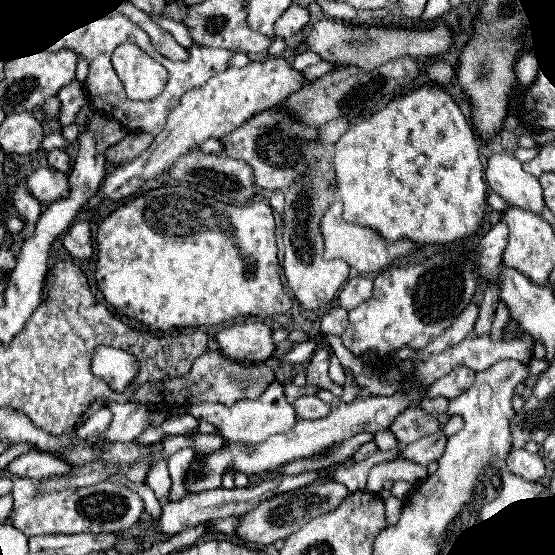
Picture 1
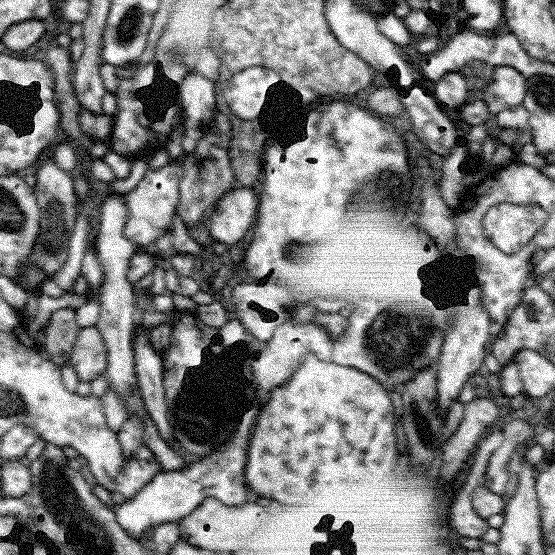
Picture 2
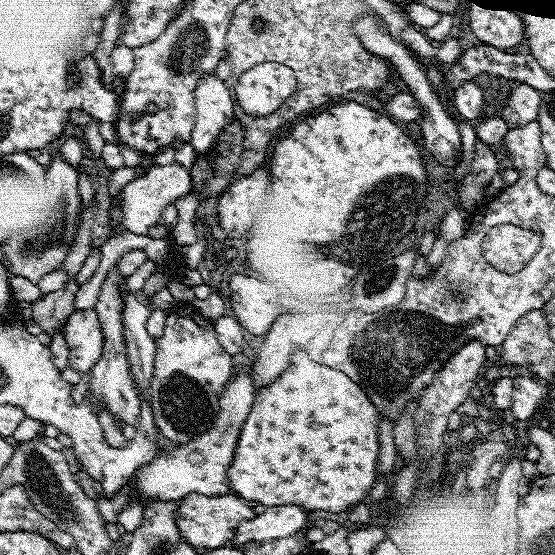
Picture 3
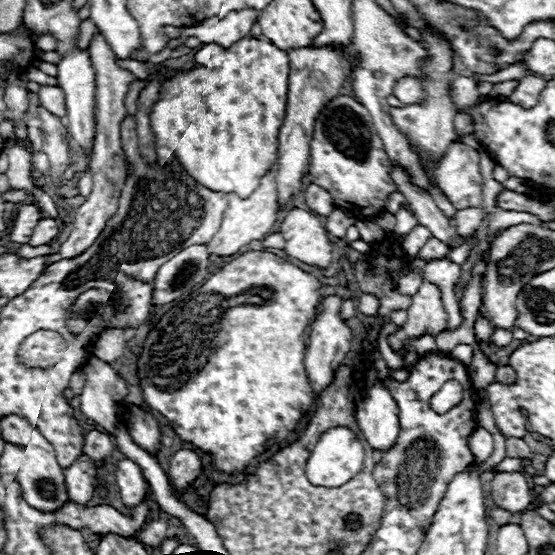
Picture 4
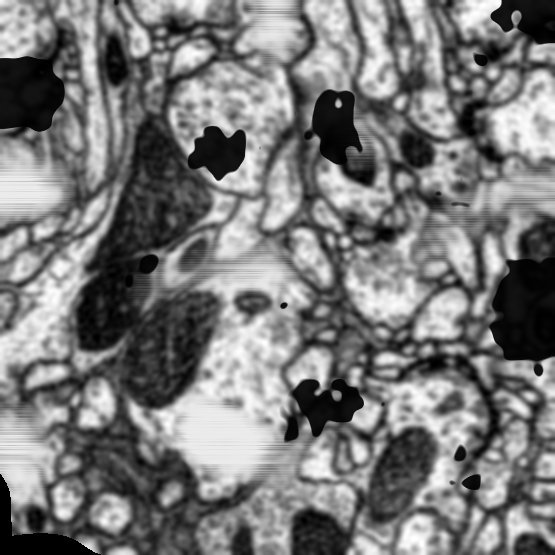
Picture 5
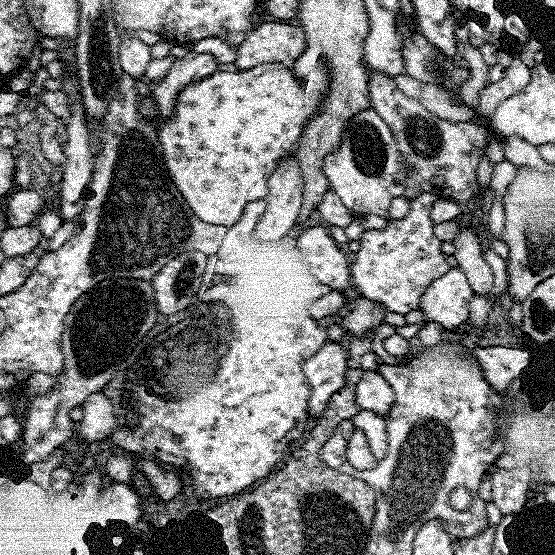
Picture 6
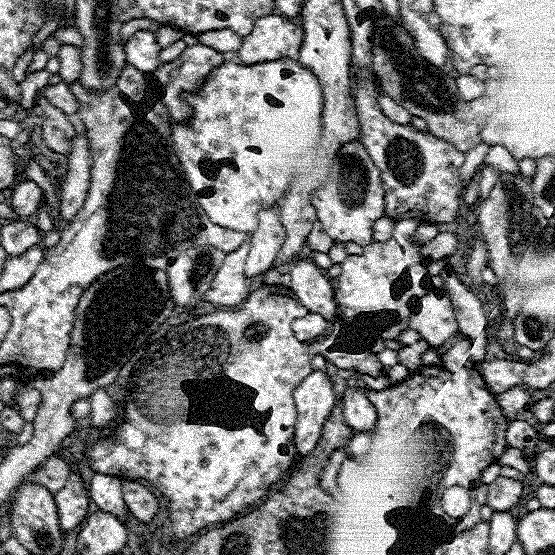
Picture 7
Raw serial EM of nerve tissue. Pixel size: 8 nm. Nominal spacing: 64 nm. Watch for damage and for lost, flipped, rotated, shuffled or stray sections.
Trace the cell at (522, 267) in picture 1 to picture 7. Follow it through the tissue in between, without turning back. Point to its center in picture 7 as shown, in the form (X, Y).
(271, 37)

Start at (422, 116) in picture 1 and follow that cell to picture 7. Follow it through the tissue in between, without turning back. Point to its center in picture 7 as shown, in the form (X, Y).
(246, 131)

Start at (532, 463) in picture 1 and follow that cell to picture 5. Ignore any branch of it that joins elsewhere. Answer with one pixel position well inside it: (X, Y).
(509, 87)

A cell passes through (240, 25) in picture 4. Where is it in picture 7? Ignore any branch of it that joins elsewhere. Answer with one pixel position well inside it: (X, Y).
(197, 62)

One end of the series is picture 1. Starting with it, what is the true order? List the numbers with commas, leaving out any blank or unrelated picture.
1, 2, 3, 4, 5, 6, 7

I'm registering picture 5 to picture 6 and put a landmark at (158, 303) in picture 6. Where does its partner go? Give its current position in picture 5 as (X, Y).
(167, 274)

